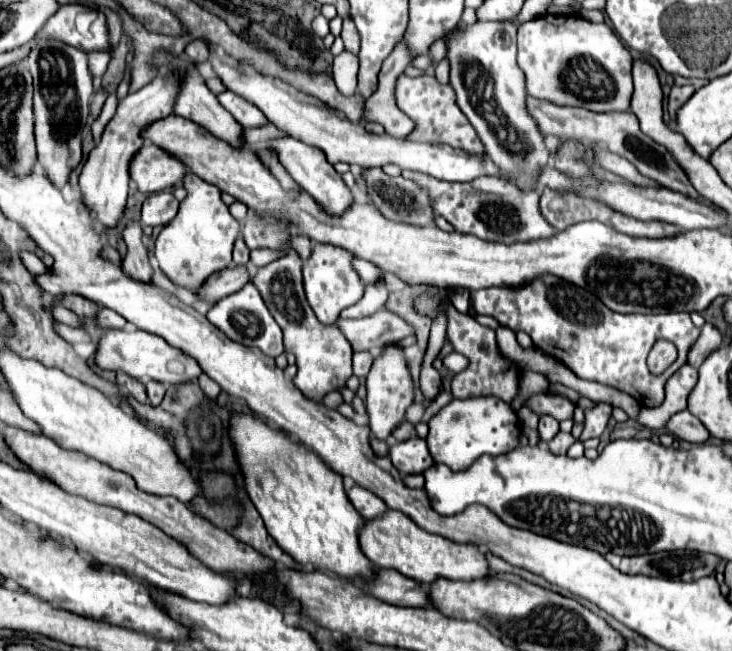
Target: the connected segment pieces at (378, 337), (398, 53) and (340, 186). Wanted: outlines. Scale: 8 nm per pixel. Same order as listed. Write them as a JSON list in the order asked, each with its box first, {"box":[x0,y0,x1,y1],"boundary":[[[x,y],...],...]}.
[{"box":[337,308,415,350],"boundary":[[[385,308],[361,320],[339,318],[337,326],[347,336],[353,350],[381,350],[387,342],[399,342],[415,332],[401,316]]]},{"box":[363,42,413,138],"boundary":[[[405,42],[397,44],[399,48],[393,50],[391,58],[383,62],[383,68],[378,75],[378,87],[375,94],[366,100],[363,122],[379,122],[385,126],[387,134],[405,138],[413,130],[413,122],[409,116],[405,116],[395,102],[395,85],[397,76],[401,76],[407,68],[411,56],[409,50],[405,50]]]},{"box":[267,136,353,216],"boundary":[[[291,136],[271,140],[267,146],[279,154],[279,160],[285,166],[285,170],[293,176],[293,180],[297,180],[297,184],[301,184],[305,188],[305,192],[321,206],[323,212],[327,212],[329,216],[335,216],[335,214],[341,216],[345,210],[351,208],[351,204],[353,204],[351,190],[345,186],[343,178],[335,172],[333,164],[329,164],[329,160],[325,158],[325,154],[319,148],[303,144],[301,140],[295,140]]]}]

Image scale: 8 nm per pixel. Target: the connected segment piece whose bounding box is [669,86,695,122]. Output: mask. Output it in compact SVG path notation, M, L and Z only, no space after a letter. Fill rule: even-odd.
M673 86L671 94L669 94L669 116L673 122L673 116L677 114L677 108L683 106L691 96L693 96L695 88L693 86Z

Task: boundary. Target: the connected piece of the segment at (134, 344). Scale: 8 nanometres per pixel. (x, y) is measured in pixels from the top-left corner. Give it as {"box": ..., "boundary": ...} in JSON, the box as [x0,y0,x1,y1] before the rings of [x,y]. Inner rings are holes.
{"box":[95,328,203,384],"boundary":[[[137,328],[101,330],[95,362],[103,370],[127,372],[129,376],[133,376],[137,380],[157,380],[163,384],[197,382],[197,378],[203,374],[201,368],[197,368],[197,360],[193,360],[191,356],[187,356],[179,348],[173,348],[165,338],[149,334],[145,330],[137,330]]]}

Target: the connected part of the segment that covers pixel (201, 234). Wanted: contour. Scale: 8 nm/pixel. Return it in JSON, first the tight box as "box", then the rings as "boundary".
{"box":[155,172,239,292],"boundary":[[[187,172],[183,188],[187,190],[187,196],[181,202],[175,220],[157,236],[155,258],[161,272],[169,276],[171,282],[197,292],[197,288],[213,272],[219,272],[231,264],[231,250],[239,234],[239,222],[229,214],[229,208],[221,200],[221,190],[217,186],[207,184],[199,176],[191,176],[191,172]]]}

